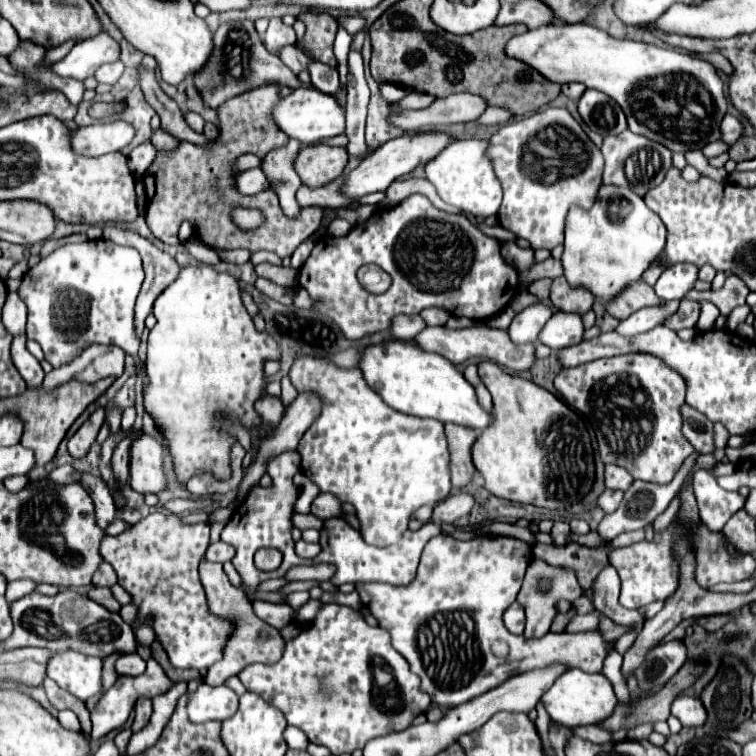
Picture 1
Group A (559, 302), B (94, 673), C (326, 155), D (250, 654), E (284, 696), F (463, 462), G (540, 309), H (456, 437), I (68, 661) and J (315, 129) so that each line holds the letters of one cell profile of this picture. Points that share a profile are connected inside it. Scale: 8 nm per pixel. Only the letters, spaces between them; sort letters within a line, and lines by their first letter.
A
B I
C
D
E
F H
G
J

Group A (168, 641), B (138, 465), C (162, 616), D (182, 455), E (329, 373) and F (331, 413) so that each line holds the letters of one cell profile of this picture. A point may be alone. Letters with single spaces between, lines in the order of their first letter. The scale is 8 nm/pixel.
A C
B
D
E F

